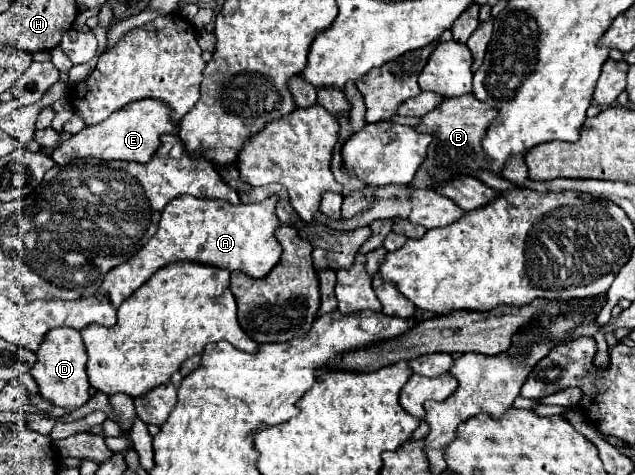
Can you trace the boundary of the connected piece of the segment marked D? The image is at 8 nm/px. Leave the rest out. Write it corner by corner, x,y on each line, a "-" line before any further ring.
56,327
44,335
42,345
36,351
36,365
32,367
32,377
40,387
40,395
58,407
76,409
90,399
90,383
86,375
86,347
82,343
80,331
72,327

